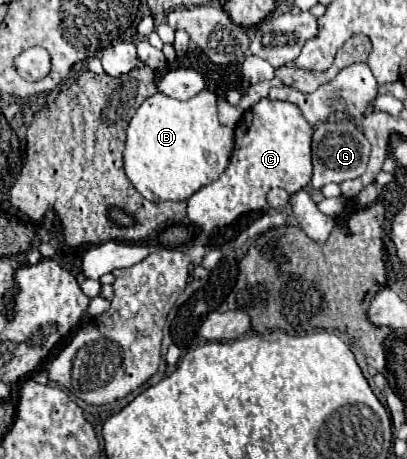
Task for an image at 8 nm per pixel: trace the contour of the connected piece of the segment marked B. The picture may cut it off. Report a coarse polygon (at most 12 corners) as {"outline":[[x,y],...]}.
{"outline":[[155,93],[127,127],[125,173],[149,201],[221,177],[217,97]]}

